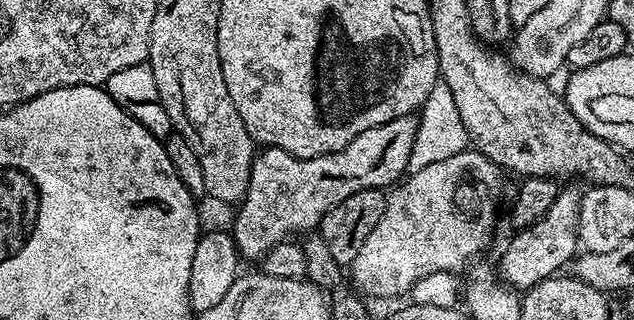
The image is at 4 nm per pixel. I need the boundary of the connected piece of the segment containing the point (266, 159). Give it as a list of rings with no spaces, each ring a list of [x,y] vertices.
[[[410,115],[391,119],[391,123],[383,123],[379,127],[371,127],[363,131],[347,147],[338,153],[328,153],[322,157],[312,157],[303,159],[293,157],[282,149],[262,148],[253,158],[251,175],[249,176],[249,190],[245,192],[245,200],[240,202],[236,210],[237,218],[233,221],[231,232],[233,242],[238,254],[253,263],[260,262],[267,251],[271,251],[273,245],[278,245],[281,241],[288,241],[293,233],[308,234],[316,230],[321,224],[321,220],[331,211],[331,207],[339,207],[343,199],[351,199],[359,191],[368,189],[384,190],[386,187],[393,187],[406,176],[411,159],[411,147],[415,147],[415,133],[417,131],[417,117]]]

